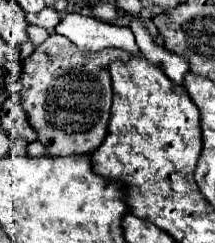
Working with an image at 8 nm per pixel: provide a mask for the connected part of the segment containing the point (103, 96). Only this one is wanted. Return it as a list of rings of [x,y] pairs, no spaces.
[[[53,34],[23,60],[31,62],[23,66],[21,76],[23,110],[27,112],[31,128],[37,132],[37,140],[45,146],[49,156],[87,154],[103,142],[113,96],[109,64],[117,58],[129,60],[127,52],[109,50],[103,54],[107,54],[107,60],[103,60],[99,52],[93,56],[77,52],[69,40]]]

